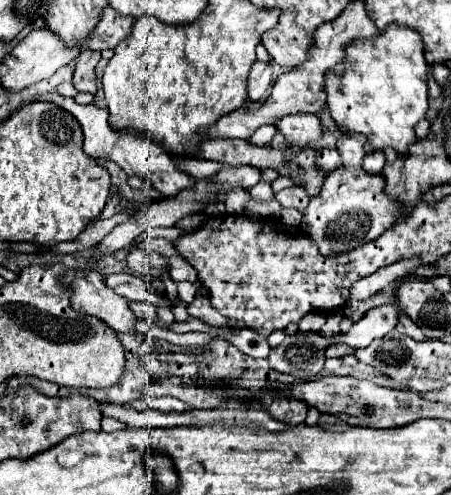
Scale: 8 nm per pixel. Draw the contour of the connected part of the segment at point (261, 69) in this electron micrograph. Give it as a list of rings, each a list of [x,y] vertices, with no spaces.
[[[255,61],[249,73],[249,83],[247,83],[249,101],[261,101],[271,89],[271,85],[273,85],[273,73],[271,73],[269,63]]]

